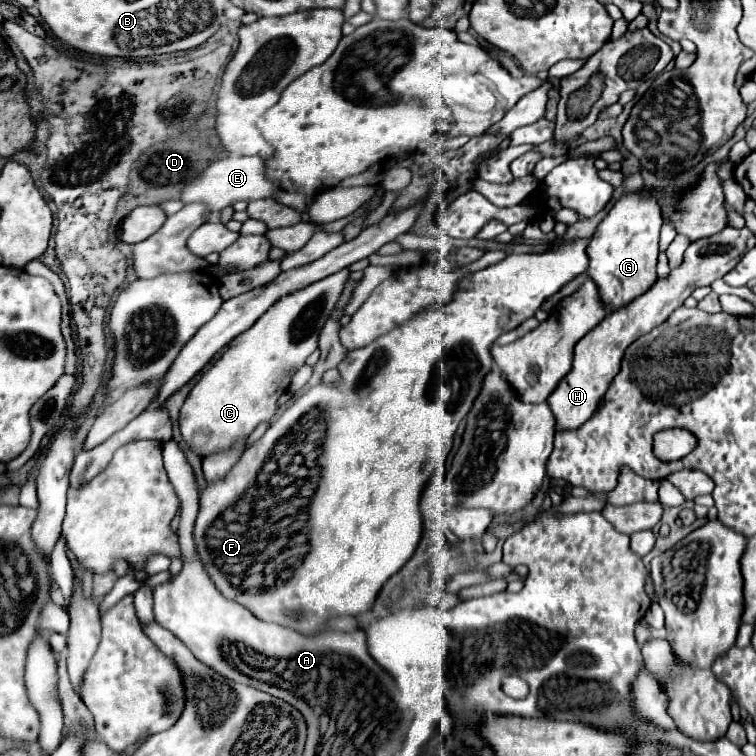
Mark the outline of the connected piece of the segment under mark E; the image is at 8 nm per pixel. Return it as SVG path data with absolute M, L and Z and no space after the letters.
M227 157L211 163L195 181L187 183L181 193L183 203L207 203L209 209L221 211L227 205L235 205L237 201L255 201L255 199L273 199L273 195L281 191L281 187L265 175L265 159L261 157Z

